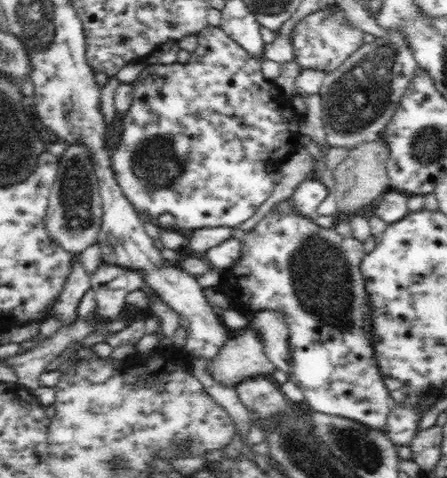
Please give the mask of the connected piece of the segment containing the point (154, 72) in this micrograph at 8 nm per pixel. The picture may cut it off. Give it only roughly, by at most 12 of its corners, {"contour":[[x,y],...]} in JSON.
{"contour":[[220,27],[147,65],[109,160],[143,220],[236,228],[298,117]]}

